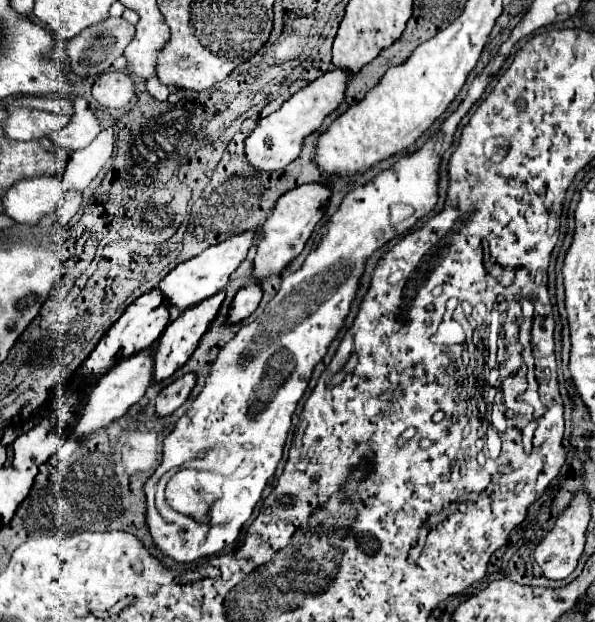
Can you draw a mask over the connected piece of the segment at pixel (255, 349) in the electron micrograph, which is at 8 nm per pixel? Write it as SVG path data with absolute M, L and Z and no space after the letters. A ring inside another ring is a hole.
M472 83L466 99L442 123L440 133L432 135L418 151L398 161L398 173L394 169L386 169L366 185L352 189L340 203L338 211L326 221L318 247L306 257L304 265L296 273L284 277L280 291L266 305L262 317L244 325L236 337L220 349L202 393L176 421L172 433L166 435L162 463L144 483L146 525L162 555L176 563L192 563L202 557L216 555L236 541L242 525L250 519L256 503L260 501L266 481L274 475L282 459L292 415L308 387L312 369L322 361L328 345L344 325L358 281L364 273L366 259L398 235L396 227L390 223L390 205L410 205L414 209L414 221L434 209L438 201L440 157L452 145L460 119L478 101L486 85L488 83ZM196 459L206 465L210 463L216 471L236 471L240 465L244 469L250 467L250 475L242 475L242 501L230 505L224 503L220 509L214 509L208 525L198 525L194 521L168 523L154 507L154 487L168 469L188 465Z

